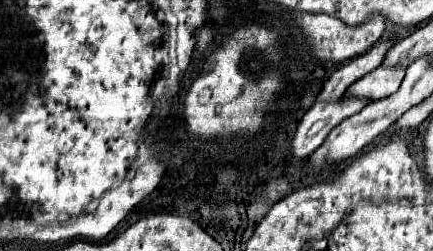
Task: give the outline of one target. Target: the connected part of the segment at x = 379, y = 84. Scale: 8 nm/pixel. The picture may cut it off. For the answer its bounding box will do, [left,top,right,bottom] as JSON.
[349,66,405,100]

